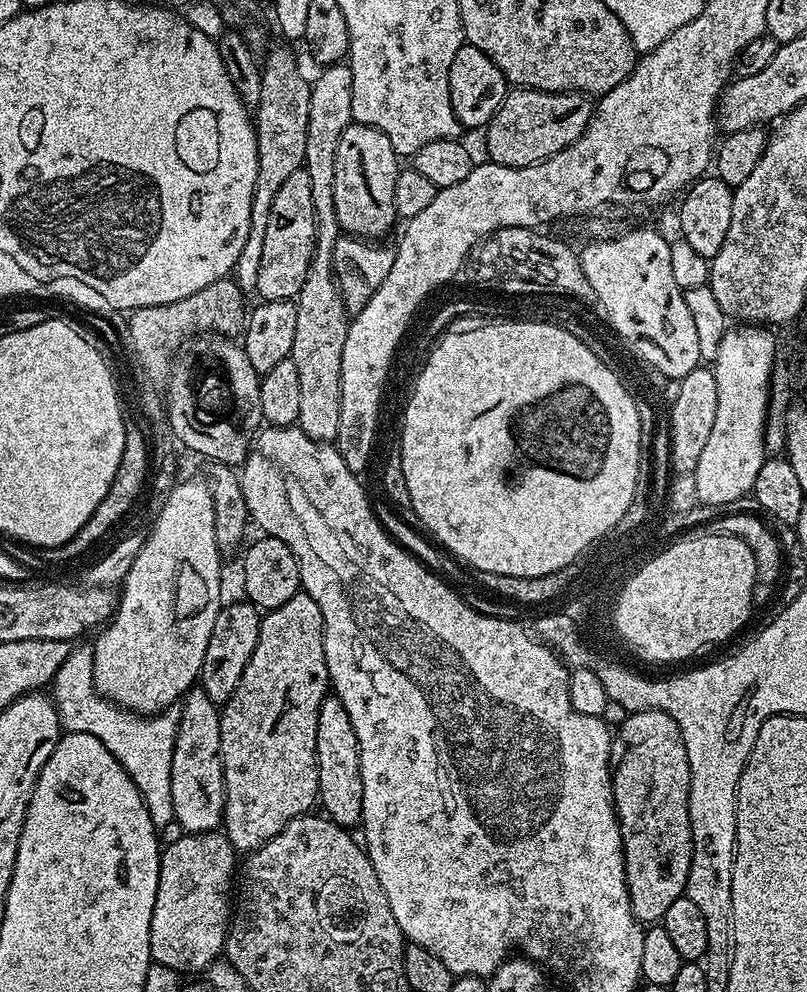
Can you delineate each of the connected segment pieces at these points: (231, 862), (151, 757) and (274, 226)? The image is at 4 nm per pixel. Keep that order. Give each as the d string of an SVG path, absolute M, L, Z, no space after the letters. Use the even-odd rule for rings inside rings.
M221 831L180 836L161 851L158 892L151 915L150 948L155 963L187 974L205 971L223 953L231 923L238 856Z
M88 642L81 648L73 647L72 653L62 662L50 683L50 695L56 701L61 729L64 732L94 734L94 738L98 738L98 742L114 754L116 761L138 786L138 794L142 794L142 802L146 802L146 810L157 830L164 830L168 823L171 825L176 815L174 797L170 794L170 768L173 765L179 711L171 708L155 716L140 717L101 696L94 682L92 644Z
M304 167L294 170L278 190L274 206L270 206L270 222L266 222L266 238L262 242L262 266L258 269L256 292L264 300L291 300L306 282L312 255L316 249L316 215L314 197L310 195L310 174Z

